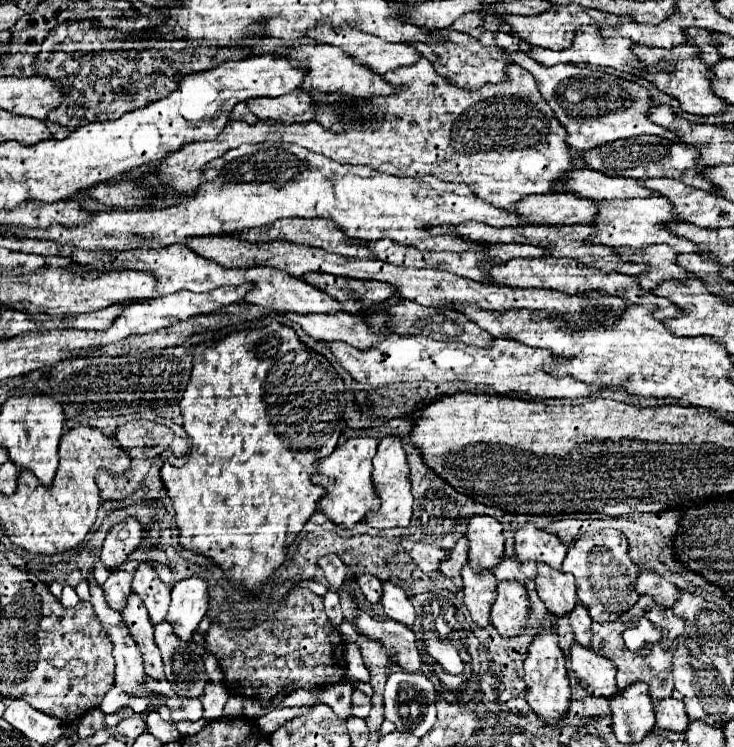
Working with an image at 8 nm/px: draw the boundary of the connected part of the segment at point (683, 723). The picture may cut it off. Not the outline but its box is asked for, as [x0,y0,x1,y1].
[655,697,689,731]

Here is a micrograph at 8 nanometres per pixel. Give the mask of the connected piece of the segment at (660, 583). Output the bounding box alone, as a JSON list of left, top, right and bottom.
[635,569,679,607]

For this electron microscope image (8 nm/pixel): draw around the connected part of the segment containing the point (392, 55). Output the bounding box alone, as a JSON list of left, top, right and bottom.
[307,27,421,75]

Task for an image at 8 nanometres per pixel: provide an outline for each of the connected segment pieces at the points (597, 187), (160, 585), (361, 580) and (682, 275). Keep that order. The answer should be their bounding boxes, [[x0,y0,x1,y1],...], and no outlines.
[[565,169,659,199],[133,559,171,625],[355,573,381,605],[615,245,693,289]]

